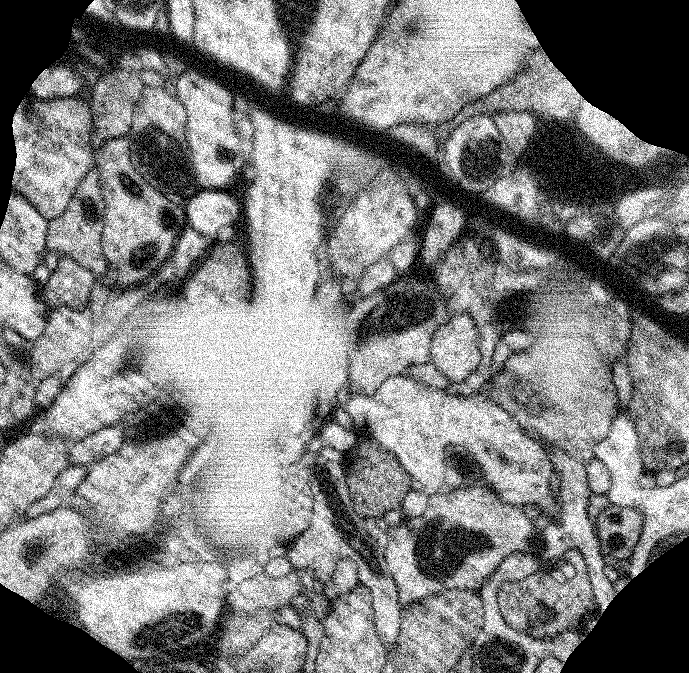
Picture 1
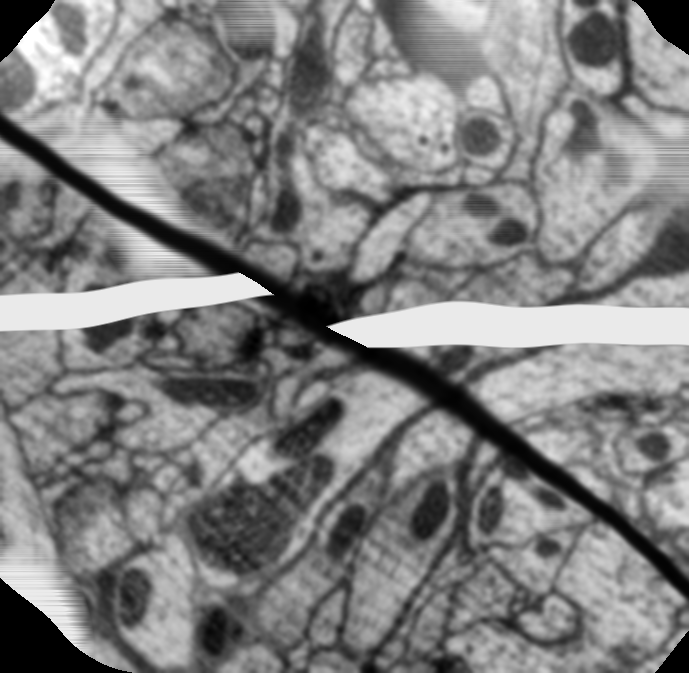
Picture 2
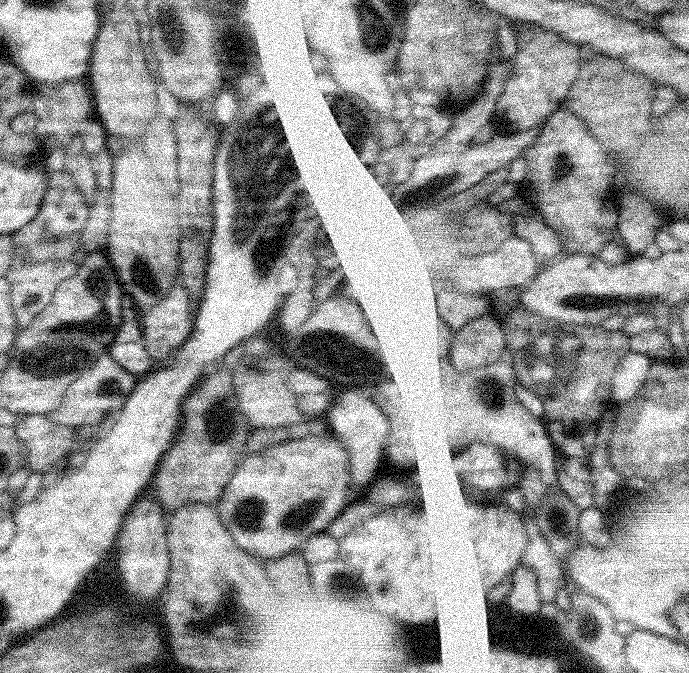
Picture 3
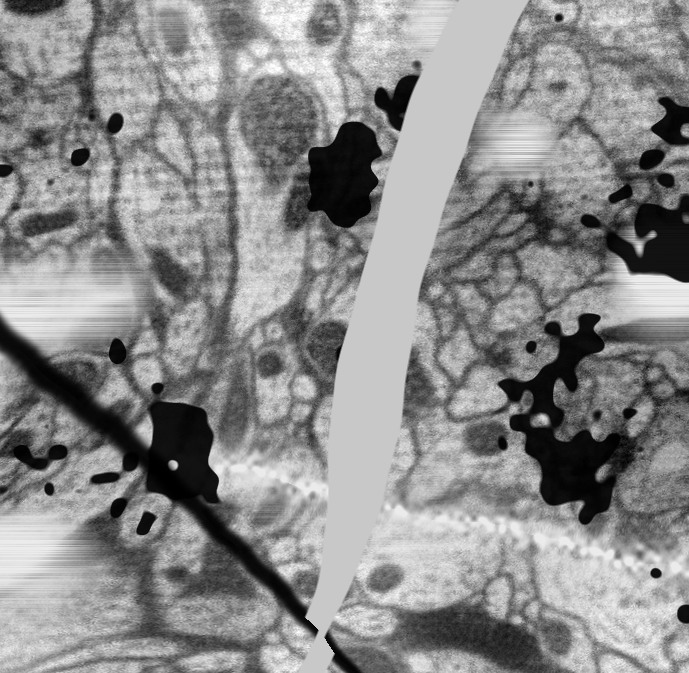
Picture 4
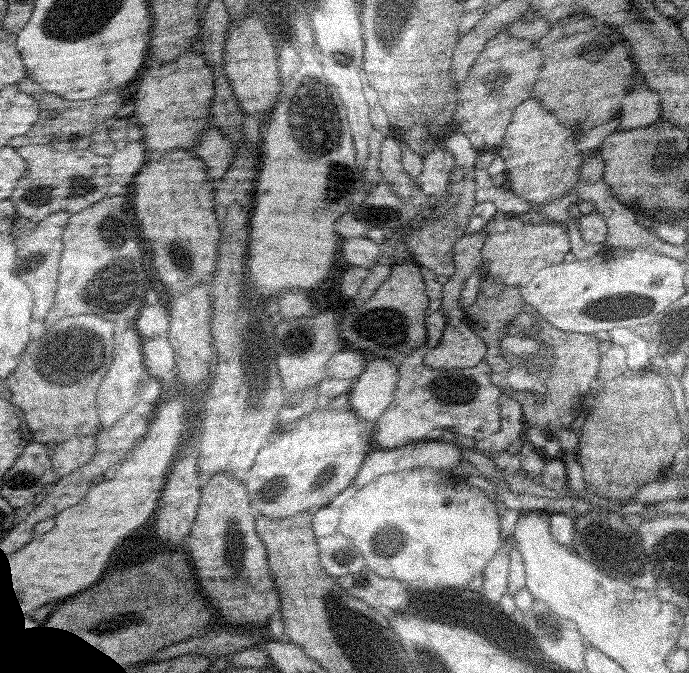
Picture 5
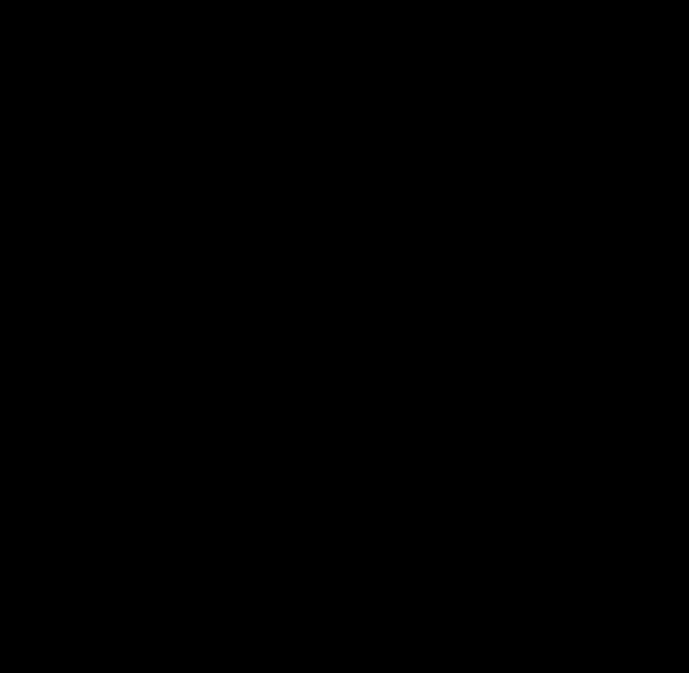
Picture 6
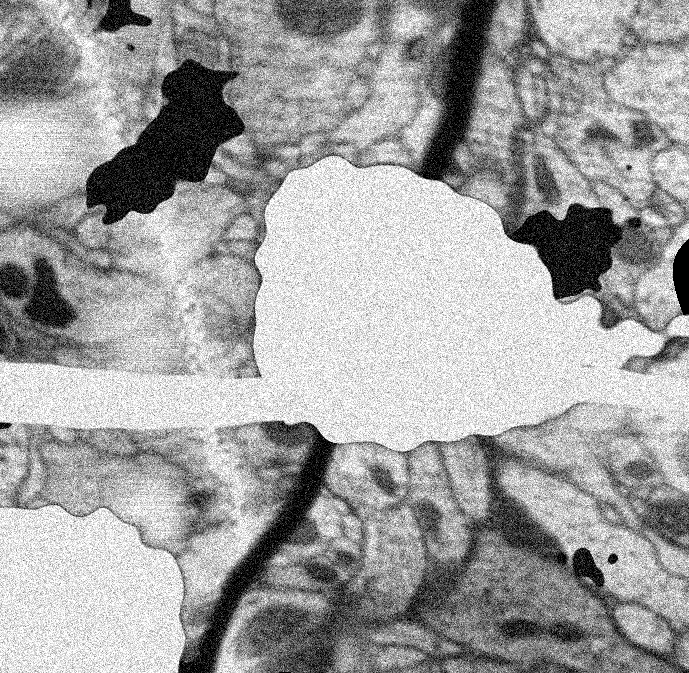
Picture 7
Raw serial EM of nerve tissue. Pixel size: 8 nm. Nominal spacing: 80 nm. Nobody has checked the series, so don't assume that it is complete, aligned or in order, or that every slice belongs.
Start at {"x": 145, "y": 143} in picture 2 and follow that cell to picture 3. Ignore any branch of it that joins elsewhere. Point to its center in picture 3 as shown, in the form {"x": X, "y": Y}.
{"x": 625, "y": 378}

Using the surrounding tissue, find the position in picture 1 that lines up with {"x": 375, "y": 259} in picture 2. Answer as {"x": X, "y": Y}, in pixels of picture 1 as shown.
{"x": 433, "y": 240}

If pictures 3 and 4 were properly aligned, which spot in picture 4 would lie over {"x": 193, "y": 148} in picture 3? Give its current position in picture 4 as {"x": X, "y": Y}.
{"x": 200, "y": 123}

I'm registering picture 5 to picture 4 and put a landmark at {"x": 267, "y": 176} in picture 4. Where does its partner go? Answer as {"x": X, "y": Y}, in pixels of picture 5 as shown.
{"x": 298, "y": 169}

